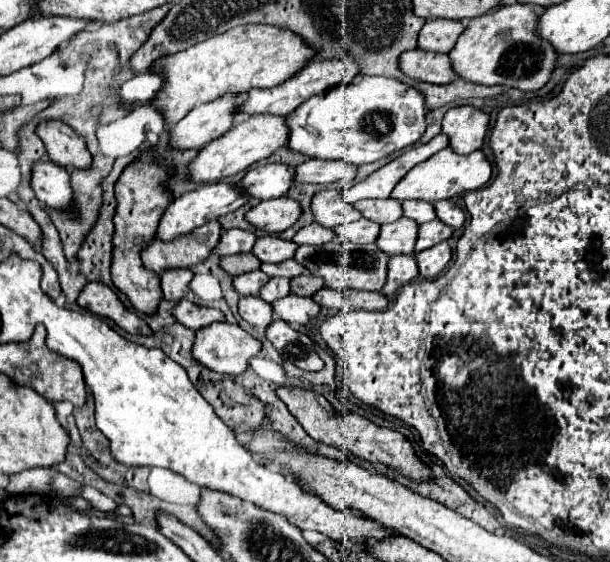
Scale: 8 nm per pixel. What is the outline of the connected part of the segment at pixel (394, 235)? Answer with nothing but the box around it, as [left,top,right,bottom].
[376,216,418,254]

